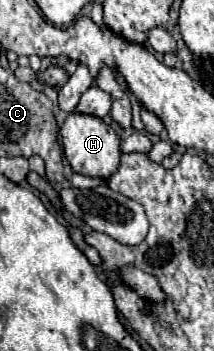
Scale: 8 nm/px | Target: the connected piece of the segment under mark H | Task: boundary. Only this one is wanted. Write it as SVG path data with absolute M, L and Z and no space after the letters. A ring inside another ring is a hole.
M71 113L61 125L61 143L63 143L63 153L75 173L81 173L87 177L109 179L119 169L119 157L121 157L119 143L121 141L117 133L113 131L113 127L103 123L103 119L99 117Z

